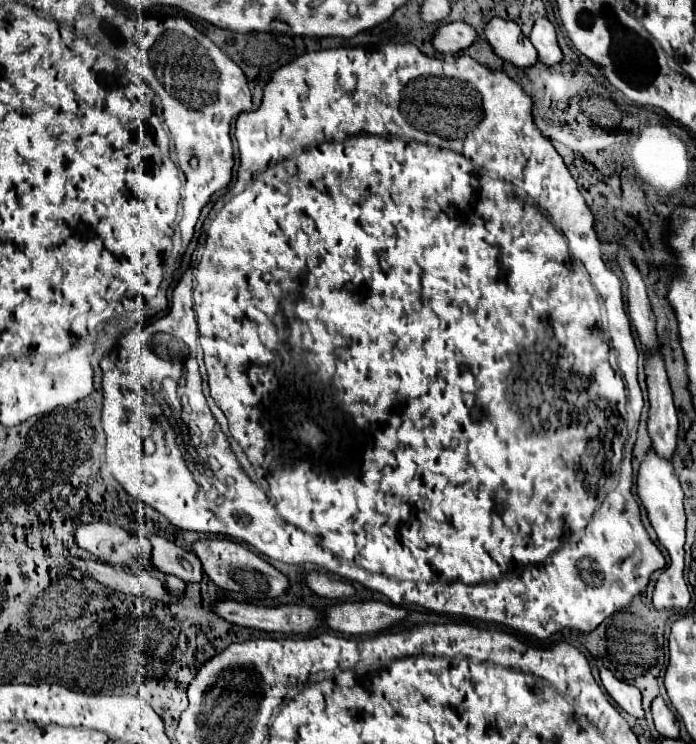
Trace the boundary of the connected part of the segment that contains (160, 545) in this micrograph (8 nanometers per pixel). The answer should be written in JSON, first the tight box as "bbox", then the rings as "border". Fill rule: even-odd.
{"bbox":[135,530,203,582],"border":[[[145,530],[135,532],[137,538],[147,538],[151,542],[151,562],[157,570],[163,574],[173,574],[177,578],[183,578],[185,582],[201,582],[203,570],[199,558],[189,552],[179,548],[177,544],[169,542],[163,536],[149,534]]]}

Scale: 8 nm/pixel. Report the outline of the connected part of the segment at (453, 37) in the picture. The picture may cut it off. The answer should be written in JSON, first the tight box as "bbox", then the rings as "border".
{"bbox":[429,22,477,54],"border":[[[453,22],[453,24],[441,24],[439,28],[435,28],[429,42],[439,54],[455,54],[471,46],[475,38],[477,34],[467,22]]]}

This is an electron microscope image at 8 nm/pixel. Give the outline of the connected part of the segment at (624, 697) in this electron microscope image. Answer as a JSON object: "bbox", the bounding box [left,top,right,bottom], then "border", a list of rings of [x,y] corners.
{"bbox":[599,666,645,718],"border":[[[605,666],[599,668],[599,678],[601,678],[607,694],[609,694],[627,714],[631,714],[631,716],[635,716],[635,718],[643,718],[643,716],[645,716],[645,712],[643,712],[643,708],[641,708],[641,692],[639,692],[635,686],[625,684],[623,680],[617,680],[617,678],[613,676],[613,672],[607,670]]]}

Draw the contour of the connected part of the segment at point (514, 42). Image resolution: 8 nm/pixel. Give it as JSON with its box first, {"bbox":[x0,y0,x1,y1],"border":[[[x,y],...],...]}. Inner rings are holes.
{"bbox":[485,18,537,68],"border":[[[493,18],[485,26],[485,38],[493,46],[493,52],[515,64],[517,68],[529,68],[537,62],[531,40],[521,32],[519,24],[505,18]]]}

